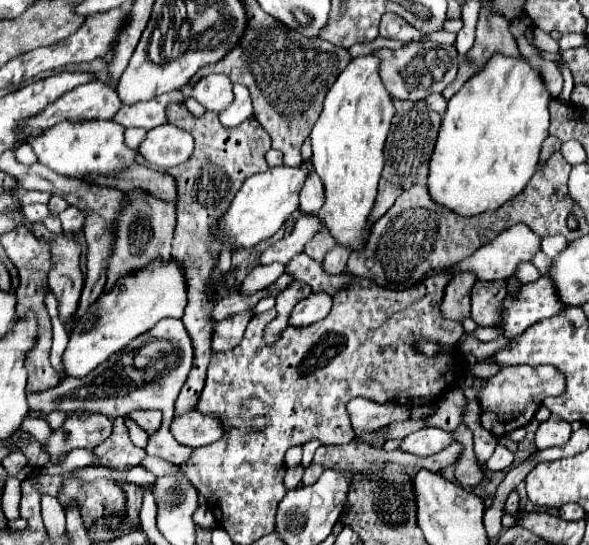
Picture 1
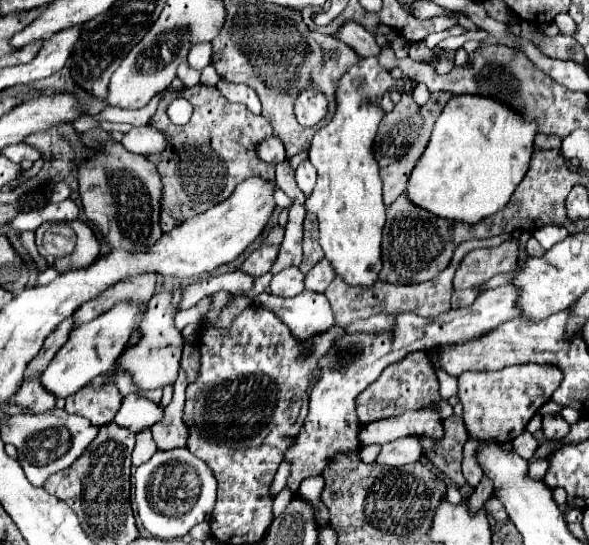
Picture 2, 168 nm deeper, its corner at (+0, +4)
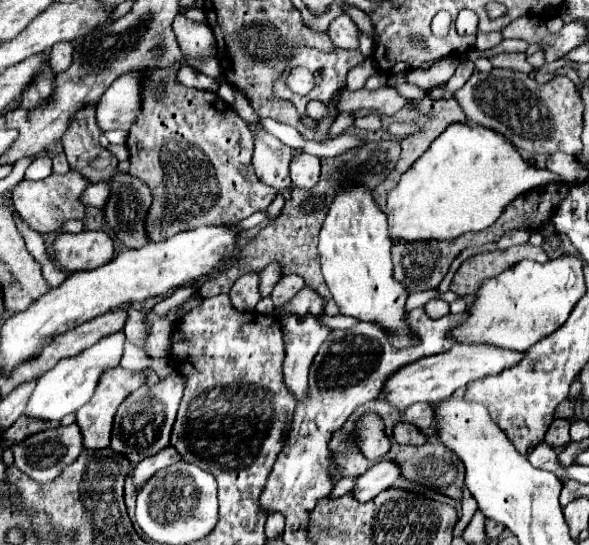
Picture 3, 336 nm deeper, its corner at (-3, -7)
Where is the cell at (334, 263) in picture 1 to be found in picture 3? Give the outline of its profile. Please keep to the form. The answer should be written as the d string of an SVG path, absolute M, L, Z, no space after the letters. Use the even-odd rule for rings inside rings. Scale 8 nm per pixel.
M304 286L288 304L280 308L280 312L294 312L294 314L320 314L324 308L324 298L318 292L312 292L312 288Z

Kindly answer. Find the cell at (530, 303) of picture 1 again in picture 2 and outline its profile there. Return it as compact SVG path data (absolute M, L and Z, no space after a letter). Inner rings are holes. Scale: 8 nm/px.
M501 285L497 289L481 291L473 305L465 309L449 309L435 319L425 319L415 313L399 313L395 315L395 323L387 331L359 331L359 337L341 333L329 355L321 357L317 367L321 371L317 383L309 391L309 413L303 421L295 443L283 453L283 459L291 463L291 473L287 477L287 489L293 493L293 499L301 497L299 483L307 477L321 475L323 469L333 461L335 455L347 455L357 451L359 447L359 419L355 413L357 395L371 385L385 367L401 361L405 355L413 351L429 351L441 345L455 345L459 341L469 341L481 333L493 329L501 321L517 319L517 291L513 285Z

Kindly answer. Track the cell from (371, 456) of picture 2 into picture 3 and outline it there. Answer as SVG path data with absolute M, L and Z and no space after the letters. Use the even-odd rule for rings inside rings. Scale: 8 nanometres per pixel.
M356 477L342 478L335 484L335 486L334 486L332 492L329 494L329 496L331 498L338 498L338 497L343 496L344 494L350 492L355 485L356 479L357 479Z

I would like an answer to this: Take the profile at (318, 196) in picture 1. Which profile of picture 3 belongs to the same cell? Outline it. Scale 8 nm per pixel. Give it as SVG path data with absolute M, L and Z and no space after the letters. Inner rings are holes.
M300 154L292 158L290 178L296 188L312 188L320 178L320 158L310 154Z

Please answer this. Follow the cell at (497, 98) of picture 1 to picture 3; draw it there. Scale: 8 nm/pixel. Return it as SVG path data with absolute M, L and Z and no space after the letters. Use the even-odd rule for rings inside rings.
M456 122L450 124L432 144L430 148L402 174L402 180L398 186L388 194L388 224L390 224L390 236L394 240L454 240L464 232L478 232L488 226L492 226L504 212L504 208L516 200L516 196L530 192L532 188L540 188L548 182L564 183L550 172L548 168L530 166L516 146L506 140L506 136L500 136L498 132L492 132L492 128L484 128L482 124L472 122Z

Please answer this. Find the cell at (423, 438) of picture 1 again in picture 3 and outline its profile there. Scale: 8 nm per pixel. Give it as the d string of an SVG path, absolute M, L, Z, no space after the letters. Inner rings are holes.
M388 460L376 462L366 474L362 474L356 480L354 496L360 502L368 502L368 500L376 498L382 490L390 488L400 476L402 476L402 472L400 472L400 466L398 464L388 462Z

